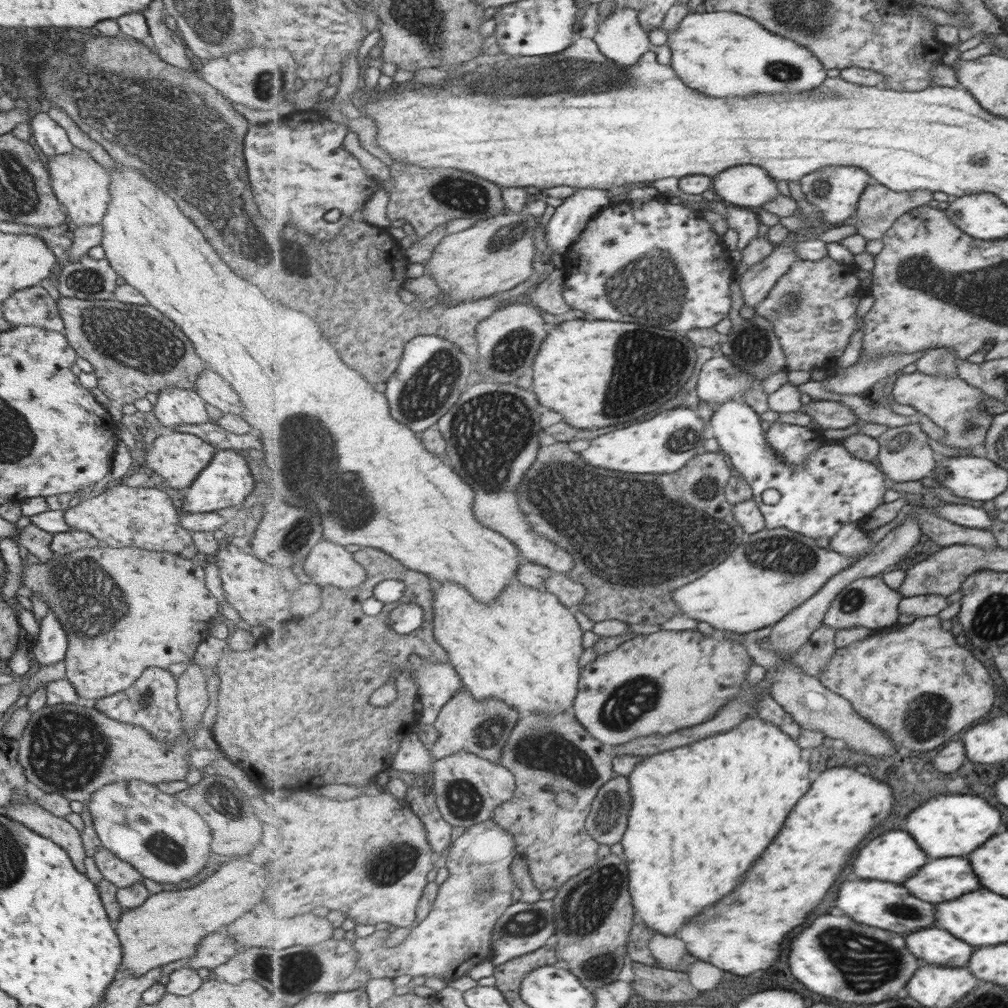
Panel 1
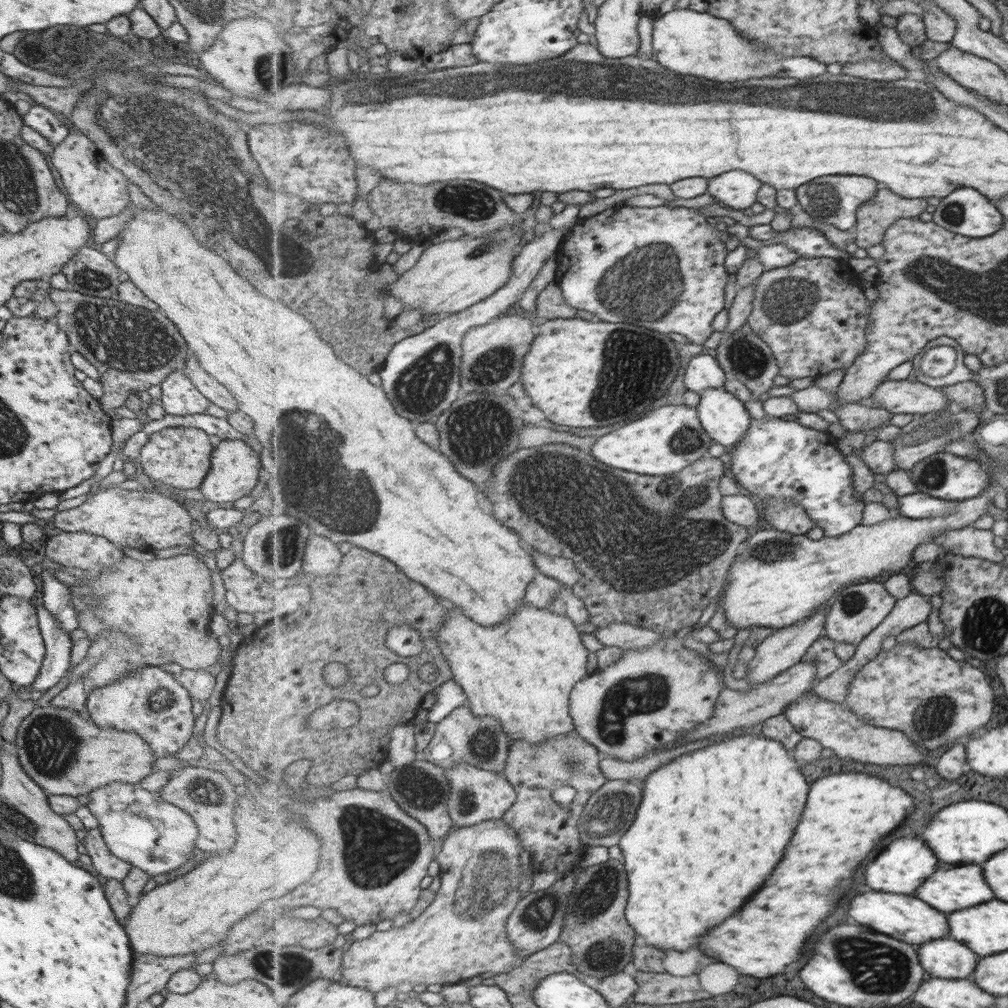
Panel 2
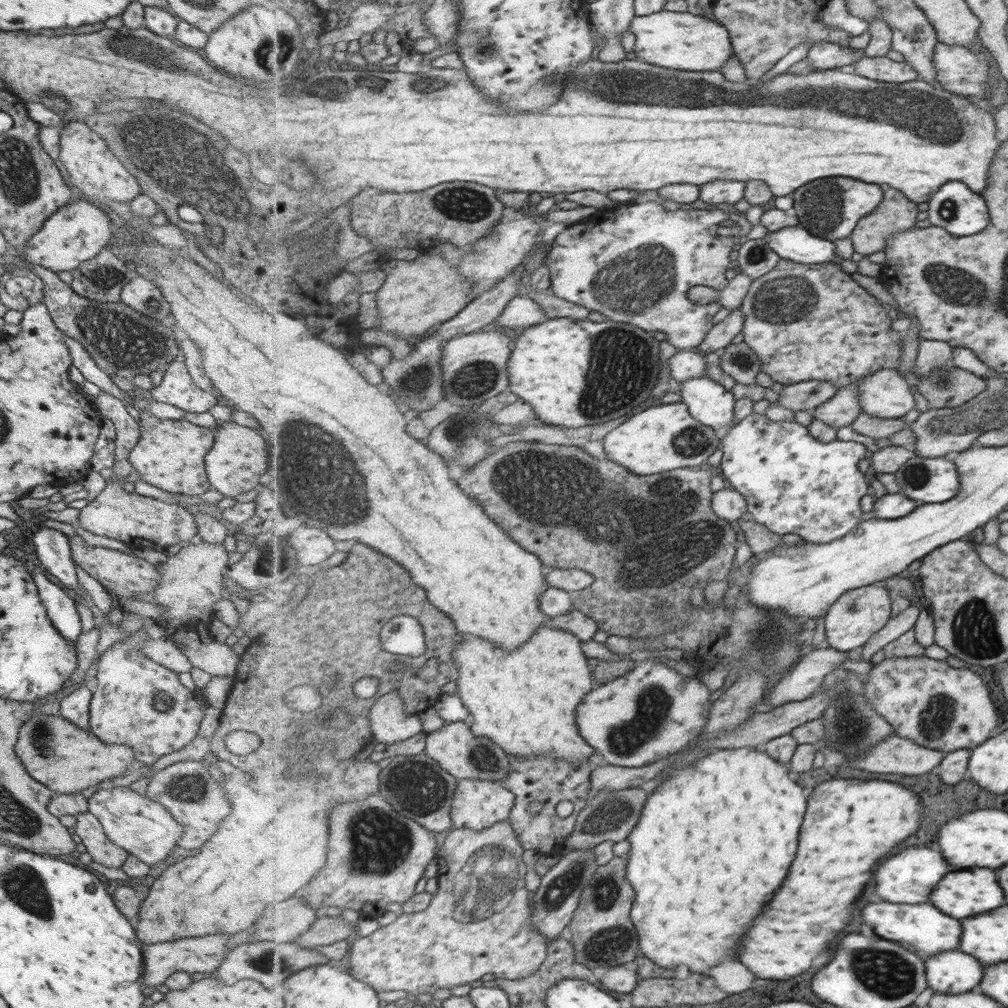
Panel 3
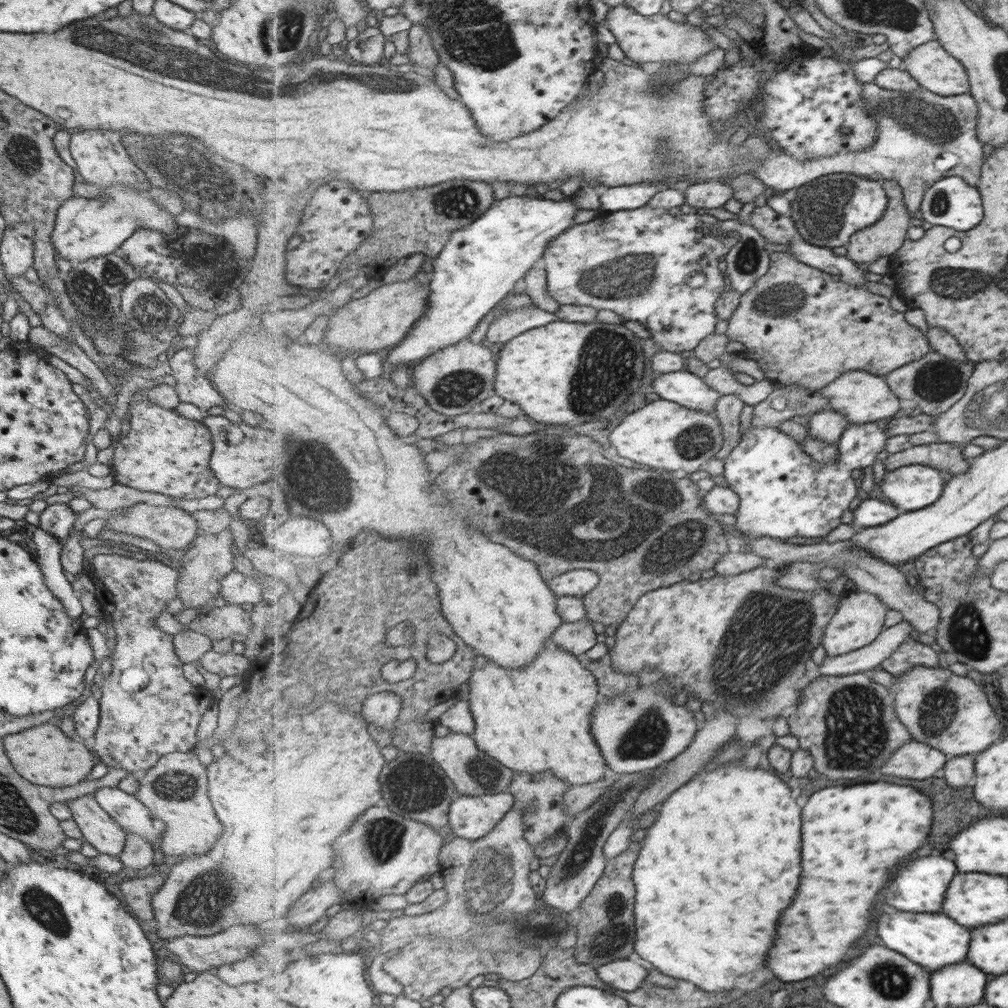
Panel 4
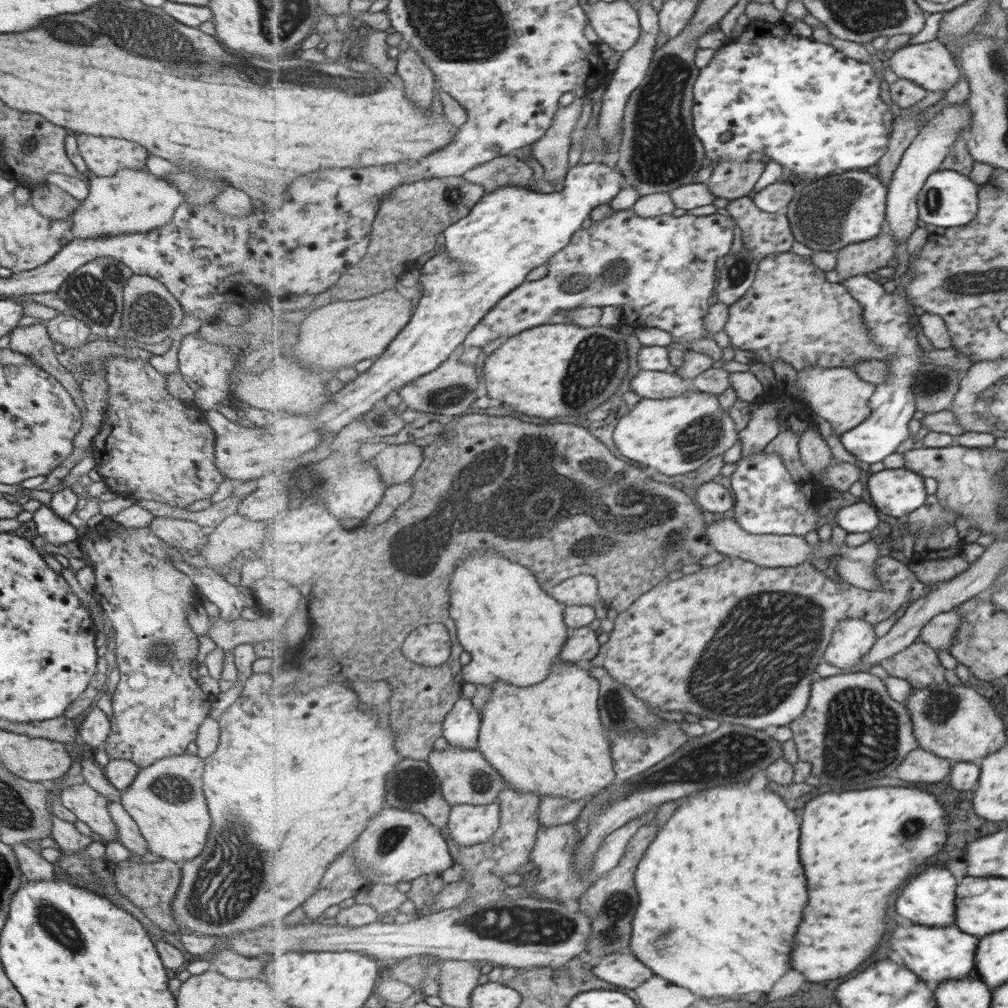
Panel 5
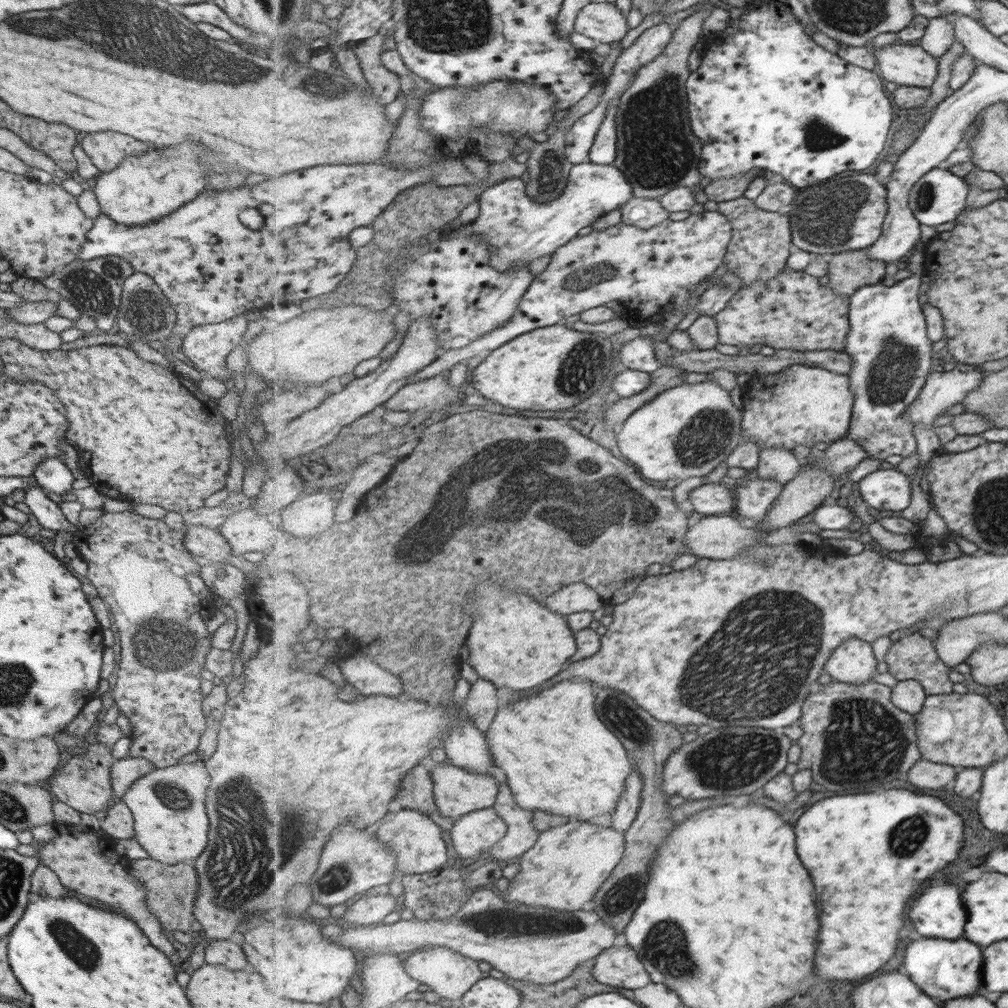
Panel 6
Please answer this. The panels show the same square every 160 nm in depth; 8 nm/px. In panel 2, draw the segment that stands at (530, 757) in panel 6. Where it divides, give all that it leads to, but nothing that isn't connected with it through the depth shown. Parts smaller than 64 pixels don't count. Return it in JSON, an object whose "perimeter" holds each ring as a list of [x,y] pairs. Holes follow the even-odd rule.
{"perimeter":[[[527,600],[515,612],[506,622],[483,626],[471,620],[465,610],[456,607],[449,611],[447,621],[439,628],[435,643],[439,644],[449,661],[453,679],[461,684],[467,694],[467,705],[473,715],[497,719],[511,741],[525,739],[527,743],[537,745],[548,738],[576,731],[574,718],[570,714],[570,699],[576,684],[589,676],[589,650],[581,640],[577,624],[568,616],[561,616],[547,608],[537,608]]]}

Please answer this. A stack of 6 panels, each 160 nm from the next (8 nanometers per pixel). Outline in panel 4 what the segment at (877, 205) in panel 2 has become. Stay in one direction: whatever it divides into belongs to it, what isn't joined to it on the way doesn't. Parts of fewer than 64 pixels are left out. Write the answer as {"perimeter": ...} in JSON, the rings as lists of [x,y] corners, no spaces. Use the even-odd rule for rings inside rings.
{"perimeter":[[[885,179],[881,181],[889,198],[887,211],[883,215],[883,219],[879,220],[879,223],[875,223],[871,227],[855,233],[851,238],[850,243],[847,245],[846,257],[855,263],[866,263],[869,265],[872,262],[877,262],[883,256],[894,255],[908,240],[907,230],[909,230],[909,226],[911,227],[915,223],[913,215],[911,217],[911,214],[909,214],[909,208],[905,206],[904,189],[902,186],[894,180]]]}

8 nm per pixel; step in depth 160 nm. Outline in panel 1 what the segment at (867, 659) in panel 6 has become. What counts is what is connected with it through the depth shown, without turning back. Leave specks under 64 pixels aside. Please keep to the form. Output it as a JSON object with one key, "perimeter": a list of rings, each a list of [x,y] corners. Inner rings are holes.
{"perimeter":[[[867,577],[857,580],[844,588],[832,602],[830,611],[826,614],[824,625],[837,631],[855,628],[872,628],[881,630],[887,626],[897,625],[900,614],[902,594],[883,583],[883,578]]]}

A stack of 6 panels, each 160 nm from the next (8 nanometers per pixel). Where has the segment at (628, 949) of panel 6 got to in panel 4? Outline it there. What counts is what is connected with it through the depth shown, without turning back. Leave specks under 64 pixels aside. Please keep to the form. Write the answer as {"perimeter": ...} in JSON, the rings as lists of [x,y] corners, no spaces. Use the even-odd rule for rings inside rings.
{"perimeter":[[[629,959],[614,960],[609,964],[598,967],[597,970],[599,976],[607,984],[611,984],[619,990],[627,990],[627,992],[643,988],[650,973],[646,964],[633,962]]]}

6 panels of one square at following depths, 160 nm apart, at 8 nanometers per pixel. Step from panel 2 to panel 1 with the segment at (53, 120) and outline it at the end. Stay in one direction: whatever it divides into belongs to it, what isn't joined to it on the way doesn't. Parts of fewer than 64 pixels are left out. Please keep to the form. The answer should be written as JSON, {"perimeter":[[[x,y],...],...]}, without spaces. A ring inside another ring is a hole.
{"perimeter":[[[33,113],[29,120],[34,143],[48,157],[67,154],[73,147],[70,145],[64,128],[49,119],[47,113]]]}

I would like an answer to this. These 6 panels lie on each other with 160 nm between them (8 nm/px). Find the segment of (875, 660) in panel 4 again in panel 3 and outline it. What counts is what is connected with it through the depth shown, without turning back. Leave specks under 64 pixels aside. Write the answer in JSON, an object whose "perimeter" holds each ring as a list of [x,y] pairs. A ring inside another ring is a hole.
{"perimeter":[[[826,644],[801,657],[799,664],[792,668],[778,684],[765,696],[764,701],[774,708],[795,701],[805,700],[819,692],[825,678],[849,659],[859,659],[863,648],[841,652]]]}

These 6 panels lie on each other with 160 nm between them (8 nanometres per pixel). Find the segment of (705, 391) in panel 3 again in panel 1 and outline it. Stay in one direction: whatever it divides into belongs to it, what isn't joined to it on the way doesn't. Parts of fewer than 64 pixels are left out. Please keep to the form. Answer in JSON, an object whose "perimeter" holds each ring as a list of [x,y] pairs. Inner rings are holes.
{"perimeter":[[[727,401],[723,403],[710,418],[709,424],[714,436],[719,441],[723,452],[730,458],[734,468],[749,482],[754,490],[754,501],[759,505],[766,518],[766,528],[786,528],[793,532],[814,538],[832,539],[847,523],[861,525],[868,514],[885,502],[885,477],[879,467],[869,460],[861,460],[849,452],[840,442],[827,442],[810,456],[804,464],[786,464],[784,458],[772,448],[763,432],[759,413],[752,405],[745,402]],[[775,489],[780,493],[780,501],[776,504],[765,504],[763,492]]]}

